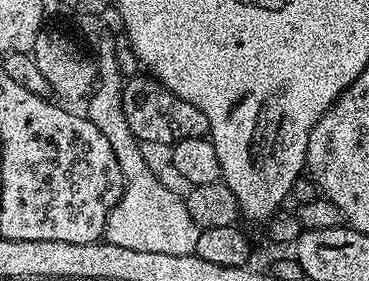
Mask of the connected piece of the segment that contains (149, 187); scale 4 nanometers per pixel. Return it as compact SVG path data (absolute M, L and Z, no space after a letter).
M86 16L80 22L86 42L93 44L97 51L95 67L99 73L95 87L87 96L87 115L91 122L95 122L95 126L99 126L107 142L111 142L111 150L115 150L115 158L123 174L123 194L107 218L104 243L124 246L127 250L147 250L147 254L192 256L201 229L191 222L191 214L187 214L184 199L180 195L176 196L153 173L152 166L145 161L146 149L135 138L135 134L131 134L131 126L127 126L127 117L123 115L123 75L117 69L117 44L113 41L112 30L103 21L95 16Z

